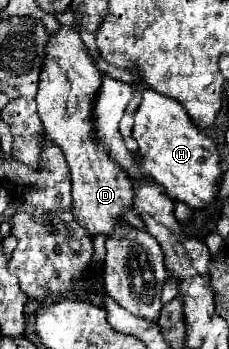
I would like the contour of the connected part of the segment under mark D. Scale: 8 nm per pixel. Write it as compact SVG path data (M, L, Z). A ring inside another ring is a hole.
M60 26L56 34L50 36L46 46L46 62L40 74L38 86L38 116L44 124L46 138L58 144L66 156L72 174L72 198L74 216L84 224L84 228L94 234L112 234L116 228L116 218L122 210L132 206L134 186L124 168L120 168L108 152L94 140L92 108L102 84L102 72L92 64L86 46L76 32L76 28Z

